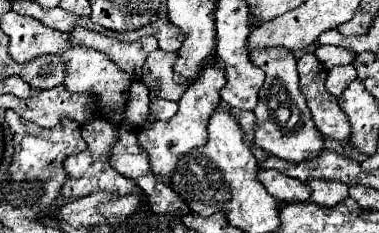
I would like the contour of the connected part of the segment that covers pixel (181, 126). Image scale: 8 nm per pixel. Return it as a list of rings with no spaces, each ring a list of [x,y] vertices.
[[[212,62],[210,68],[204,68],[202,76],[192,86],[188,86],[188,90],[184,92],[184,96],[178,102],[178,112],[168,122],[156,122],[150,130],[138,132],[138,142],[144,150],[148,150],[152,170],[154,170],[156,178],[160,178],[162,182],[168,184],[168,180],[172,178],[174,166],[182,154],[206,144],[206,140],[208,140],[206,126],[208,126],[212,110],[220,102],[220,88],[224,86],[224,82],[226,80],[224,80],[222,70],[216,66],[216,62]]]

